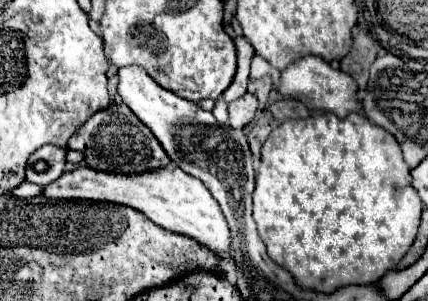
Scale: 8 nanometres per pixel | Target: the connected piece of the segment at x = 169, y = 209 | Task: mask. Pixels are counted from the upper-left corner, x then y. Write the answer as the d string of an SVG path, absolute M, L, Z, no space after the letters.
M83 166L63 172L61 178L51 182L49 186L43 186L41 196L55 200L101 200L131 206L141 210L161 228L185 234L205 244L209 250L225 260L231 258L229 226L225 222L225 216L221 214L221 208L217 206L217 200L209 194L209 190L205 190L205 184L199 178L185 174L181 168L157 168L143 174L113 174Z

